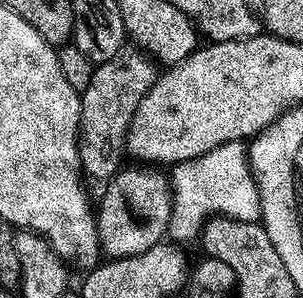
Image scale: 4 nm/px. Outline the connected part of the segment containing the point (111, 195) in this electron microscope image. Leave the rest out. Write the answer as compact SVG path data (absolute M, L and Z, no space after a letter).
M130 165L125 169L119 170L118 174L111 179L108 189L104 193L104 197L97 200L96 203L96 222L98 225L98 245L103 256L109 257L111 260L123 259L129 255L139 255L144 253L148 249L152 249L152 245L163 242L164 236L167 234L168 226L170 224L170 181L165 174L161 175L161 170L158 169L147 169L142 165Z

